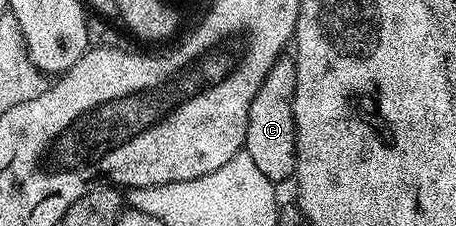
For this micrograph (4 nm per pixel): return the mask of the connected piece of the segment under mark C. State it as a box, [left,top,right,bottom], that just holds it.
[243,53,297,185]

